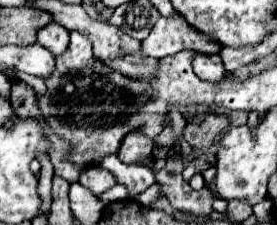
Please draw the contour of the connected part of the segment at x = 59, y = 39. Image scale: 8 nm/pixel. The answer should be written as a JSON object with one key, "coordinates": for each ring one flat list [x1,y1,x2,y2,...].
{"coordinates":[[52,22,48,26,44,26,42,30,38,30,38,42,48,48,54,56,60,56,66,48,68,48,68,30,64,30,64,26]]}

